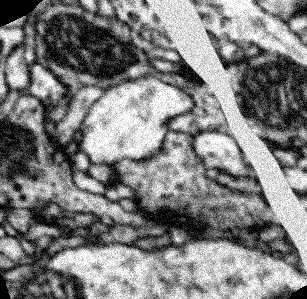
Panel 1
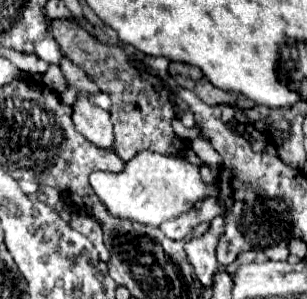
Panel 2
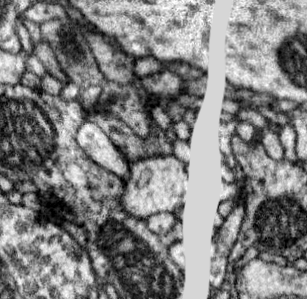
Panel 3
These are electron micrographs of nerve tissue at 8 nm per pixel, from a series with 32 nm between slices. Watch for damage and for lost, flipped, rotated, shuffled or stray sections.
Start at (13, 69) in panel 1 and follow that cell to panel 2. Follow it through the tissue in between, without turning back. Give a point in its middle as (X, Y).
(222, 287)

